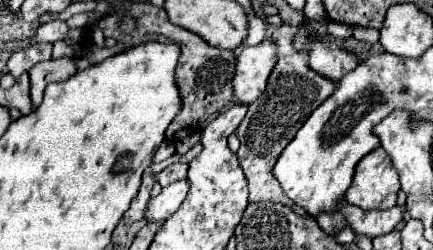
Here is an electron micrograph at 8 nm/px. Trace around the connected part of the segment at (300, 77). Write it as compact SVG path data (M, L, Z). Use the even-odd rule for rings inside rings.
M279 26L273 30L271 36L277 42L279 62L269 76L261 100L249 104L247 116L243 118L235 134L241 140L237 158L249 182L249 202L285 204L299 216L307 218L309 214L305 214L301 206L293 206L293 202L285 198L281 186L277 186L277 178L273 178L273 162L277 162L281 150L295 138L297 130L303 126L309 114L313 114L313 110L333 94L337 85L329 78L321 78L321 74L317 74L315 70L309 70L309 58L305 58L305 54L301 54L299 50L293 50L293 34L297 34L297 26Z

